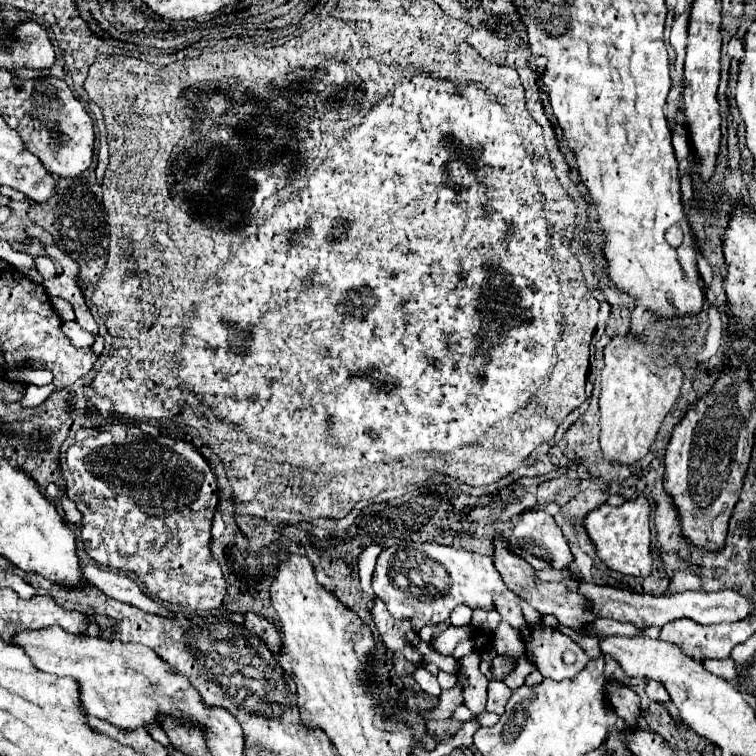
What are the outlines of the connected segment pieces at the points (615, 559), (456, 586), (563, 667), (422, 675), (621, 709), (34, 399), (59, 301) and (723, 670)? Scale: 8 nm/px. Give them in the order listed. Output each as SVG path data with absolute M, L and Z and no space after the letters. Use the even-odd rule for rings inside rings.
M639 496L637 500L627 500L621 506L601 504L593 512L589 512L589 516L585 518L587 532L595 542L599 558L611 570L617 570L621 574L631 574L631 576L643 576L643 578L651 574L653 556L651 556L649 516L651 516L651 506L645 496Z
M413 540L403 542L401 548L385 548L379 554L379 584L373 584L373 592L375 596L383 598L391 616L411 620L415 630L449 620L453 608L461 604L473 610L495 610L495 596L503 596L515 604L525 602L523 596L515 596L515 592L503 584L503 578L489 556L445 544Z
M525 626L521 632L521 638L527 646L529 660L537 666L537 670L545 678L553 680L565 680L565 678L575 678L579 670L585 668L589 662L589 656L573 642L569 636L565 636L559 630L545 628L545 626ZM567 650L573 650L577 654L575 664L565 664L563 654Z
M416 664L417 668L411 677L418 683L423 691L429 695L439 697L442 689L437 681L436 676L430 674L422 665Z
M615 684L615 686L607 686L607 696L617 712L619 718L625 720L625 724L629 724L631 728L637 728L639 718L641 718L641 704L639 704L639 696L623 686L623 684Z
M27 384L27 392L25 392L21 404L23 404L23 406L39 406L39 404L45 402L53 392L55 392L55 386L53 386L53 384L47 384L47 386Z
M51 298L51 302L53 302L53 308L55 308L57 316L59 316L63 322L67 322L67 320L75 320L73 306L71 306L67 300L63 300L63 298Z
M707 658L703 660L703 666L715 674L715 676L721 676L725 680L735 680L737 678L737 670L735 670L735 662L729 658L729 660L713 660L713 658Z

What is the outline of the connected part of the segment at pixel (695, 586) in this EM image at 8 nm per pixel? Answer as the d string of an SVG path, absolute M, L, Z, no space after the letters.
M675 572L669 578L669 594L677 594L677 592L685 592L685 590L705 592L703 582L699 580L699 576L693 576L691 572Z

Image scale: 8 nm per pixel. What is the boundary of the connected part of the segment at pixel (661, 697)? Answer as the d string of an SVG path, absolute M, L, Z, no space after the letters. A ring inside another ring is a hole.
M649 680L649 682L647 682L647 696L649 696L651 700L663 702L663 704L669 702L669 694L667 694L665 686L663 686L661 682L657 682L657 680Z

